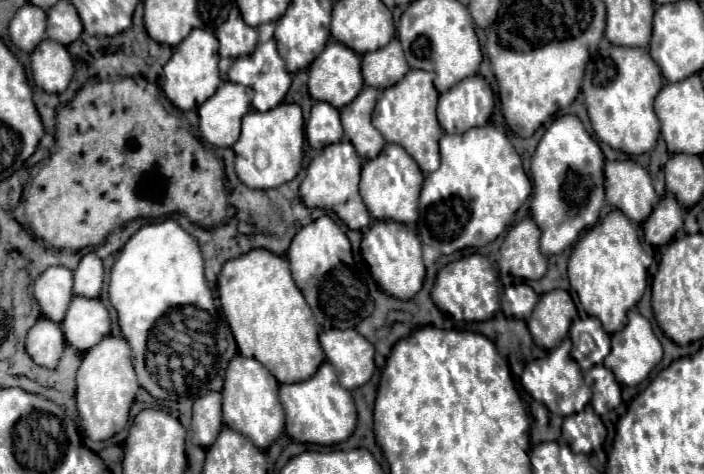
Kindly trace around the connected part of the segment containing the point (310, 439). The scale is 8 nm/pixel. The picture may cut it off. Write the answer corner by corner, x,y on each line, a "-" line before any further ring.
324,362
318,372
304,382
282,384
278,396
286,412
286,432
302,444
340,444
356,428
356,406
352,394
338,384
336,372
328,362

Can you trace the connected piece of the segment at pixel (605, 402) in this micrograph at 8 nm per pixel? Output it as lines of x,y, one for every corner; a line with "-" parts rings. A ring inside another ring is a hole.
598,364
596,368
590,368
588,378
592,382
592,408
596,414
606,414
622,402
620,384
604,366

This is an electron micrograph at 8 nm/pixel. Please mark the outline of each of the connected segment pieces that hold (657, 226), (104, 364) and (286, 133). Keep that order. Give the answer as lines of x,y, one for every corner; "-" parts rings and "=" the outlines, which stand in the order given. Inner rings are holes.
666,194
652,210
652,216
648,216
648,220
644,222
644,240
656,248
668,244
682,228
682,220
684,208
674,196
=
106,336
100,344
92,346
76,374
76,404
82,418
82,428
92,440
108,440
124,430
130,416
130,406
138,390
138,380
132,368
130,344
120,336
=
280,104
268,112
248,112
242,120
242,134
232,146
236,152
236,174
248,188
270,190
290,182
302,166
304,118
298,104

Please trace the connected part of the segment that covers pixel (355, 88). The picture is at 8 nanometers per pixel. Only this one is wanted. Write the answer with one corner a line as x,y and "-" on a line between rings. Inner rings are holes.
330,42
324,48
324,52
310,64
308,92
314,100
328,102
334,108
342,108
344,104
350,104
358,96
362,86
364,86
364,80
360,74
360,56
340,42

